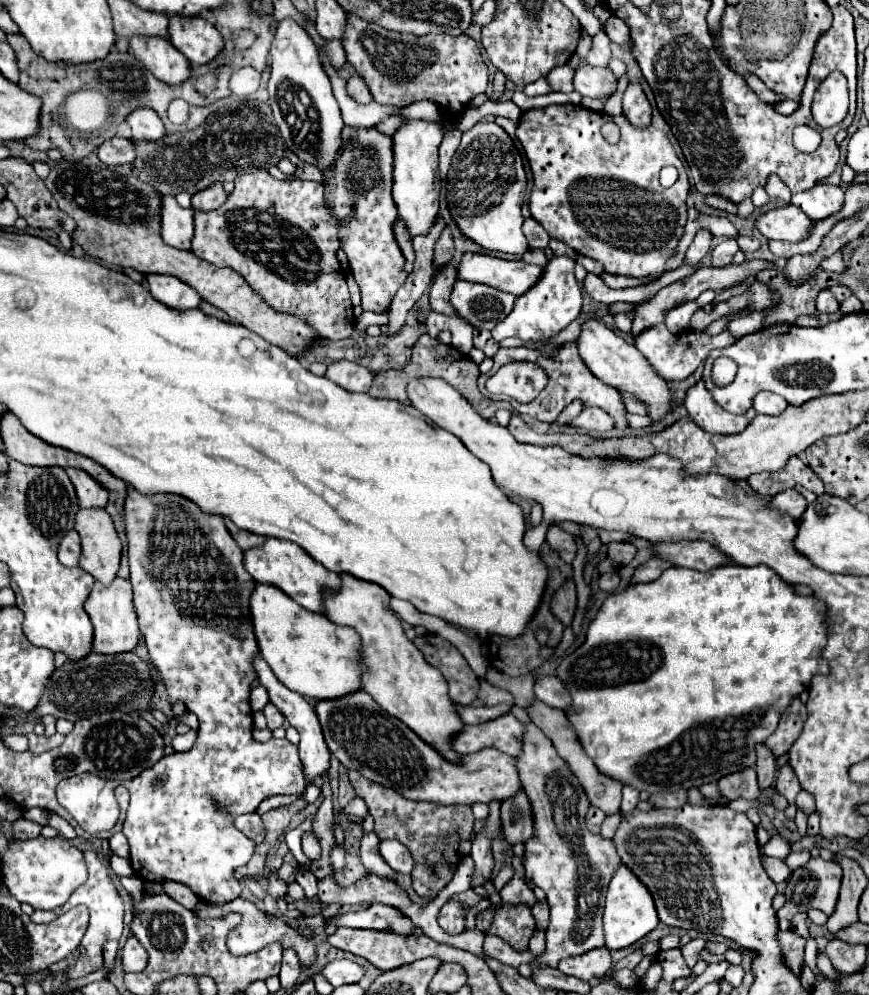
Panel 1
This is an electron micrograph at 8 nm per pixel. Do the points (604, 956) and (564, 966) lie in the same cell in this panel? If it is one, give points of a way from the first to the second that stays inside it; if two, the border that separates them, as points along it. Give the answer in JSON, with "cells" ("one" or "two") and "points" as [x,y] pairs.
{"cells":"one","points":[[599,964],[574,971]]}

